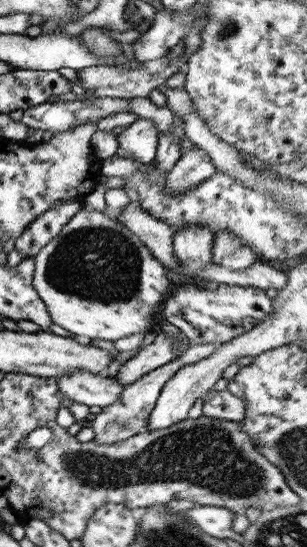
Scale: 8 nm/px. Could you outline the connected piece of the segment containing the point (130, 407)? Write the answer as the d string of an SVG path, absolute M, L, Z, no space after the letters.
M220 343L190 344L176 359L159 366L154 370L148 371L138 380L124 385L119 400L116 399L116 402L102 407L100 412L87 420L86 425L89 426L94 433L93 440L100 444L112 444L114 442L126 440L127 438L130 438L130 436L142 432L145 428L145 424L147 424L147 418L149 418L149 414L153 410L155 400L158 398L160 390L162 390L165 382L182 366L194 364L194 362L200 362L200 360L208 358L208 356L210 356L210 354L212 354L220 345Z

